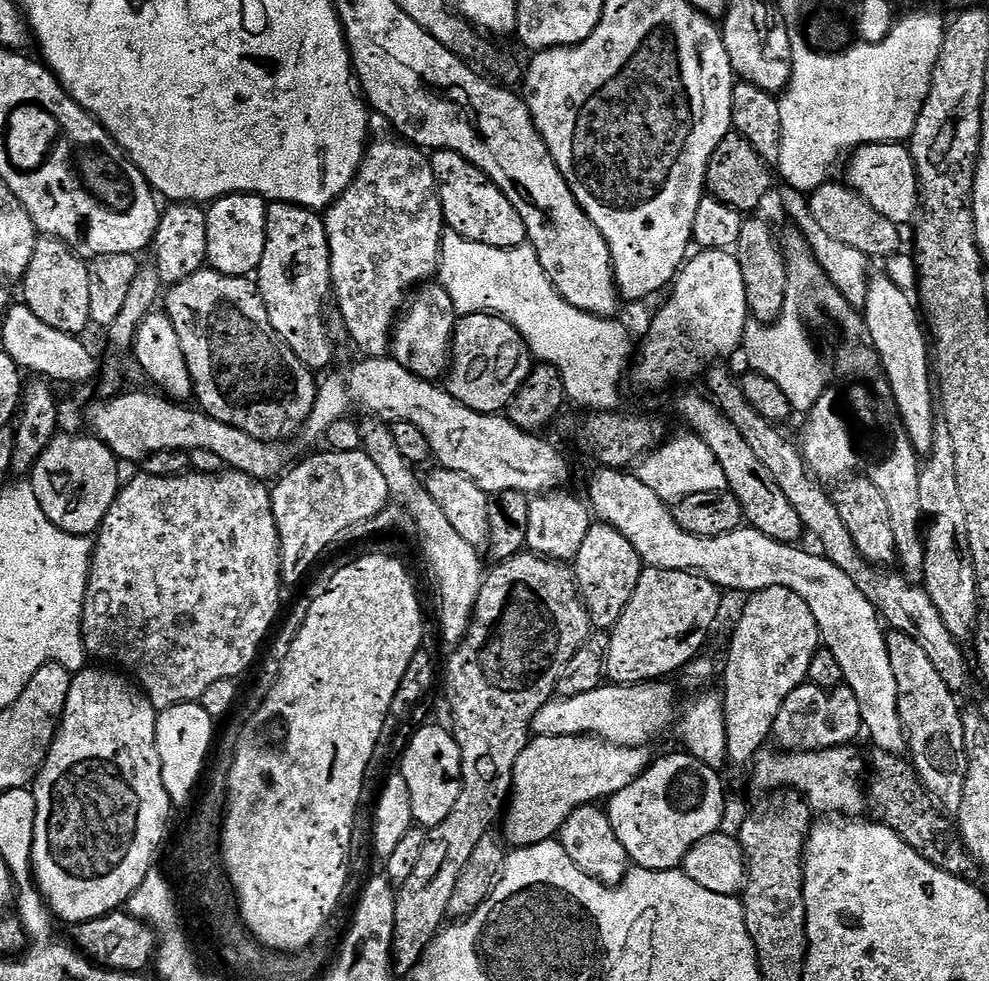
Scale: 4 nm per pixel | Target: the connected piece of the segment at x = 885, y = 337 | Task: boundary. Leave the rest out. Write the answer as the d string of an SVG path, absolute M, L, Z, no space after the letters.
M878 274L878 276L873 275L871 279L868 281L868 289L866 290L866 298L864 299L864 303L862 305L862 315L864 320L864 326L866 329L866 336L872 339L870 341L870 347L875 353L875 355L878 357L878 364L880 360L880 368L882 371L884 371L884 376L886 379L888 379L888 388L890 391L892 391L892 400L891 403L894 405L896 403L896 408L898 411L900 411L900 420L899 423L903 426L903 428L906 430L906 434L910 438L910 442L912 443L912 449L917 452L918 454L927 454L931 452L932 447L934 446L934 430L936 429L936 421L938 419L938 408L937 405L934 403L934 366L933 363L930 361L930 336L929 333L926 331L925 325L922 323L922 316L921 313L918 311L917 305L914 303L912 305L913 297L909 295L909 293L906 293L902 291L902 289L899 289L898 286L894 284L890 280L888 276L885 274Z

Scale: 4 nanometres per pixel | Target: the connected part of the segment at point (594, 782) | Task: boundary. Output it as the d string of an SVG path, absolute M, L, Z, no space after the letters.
M538 736L529 739L526 750L522 750L522 754L518 754L518 762L514 762L510 799L502 816L503 839L513 849L529 848L538 842L553 839L566 822L566 818L581 805L607 801L618 790L637 780L650 763L648 751L647 747L620 748L617 744L607 744L595 736Z

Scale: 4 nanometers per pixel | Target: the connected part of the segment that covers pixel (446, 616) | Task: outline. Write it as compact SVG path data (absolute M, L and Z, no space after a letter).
M376 418L365 421L360 424L362 451L368 455L370 462L374 462L374 466L378 466L382 478L386 478L389 497L399 501L412 519L411 527L416 530L420 548L424 551L424 560L432 571L433 582L436 583L436 596L440 599L440 628L444 631L444 640L448 646L455 646L468 633L472 611L484 585L486 567L480 561L481 553L470 546L470 542L466 542L466 538L462 538L458 530L454 530L454 525L446 518L442 506L438 506L438 502L434 502L428 492L425 481L416 477L417 469L406 462L406 458L402 458L402 453L394 443L391 427Z

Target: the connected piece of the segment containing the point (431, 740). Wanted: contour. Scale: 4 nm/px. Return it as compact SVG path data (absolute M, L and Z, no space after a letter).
M434 722L429 723L429 728L418 729L404 752L404 761L398 772L406 778L406 786L410 790L413 821L425 830L438 826L438 822L454 810L462 782L462 762L455 735L440 729Z

